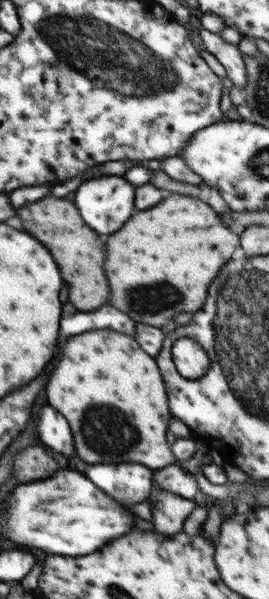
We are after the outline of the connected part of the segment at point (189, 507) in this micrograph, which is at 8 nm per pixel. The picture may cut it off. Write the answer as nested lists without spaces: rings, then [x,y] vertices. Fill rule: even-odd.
[[[153,484],[148,500],[151,502],[154,528],[170,536],[183,530],[185,520],[199,504],[199,499],[193,501],[173,495],[172,492],[163,490],[158,484]]]

